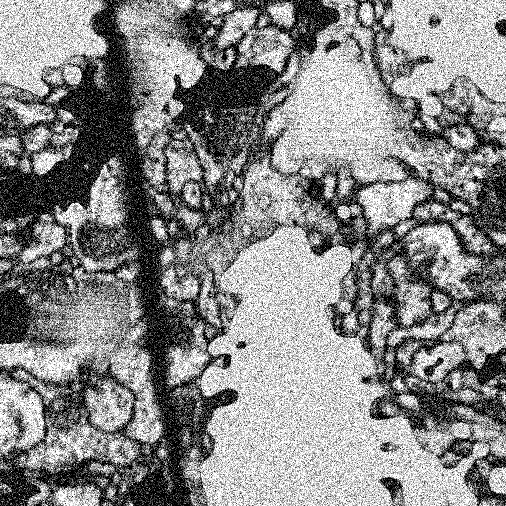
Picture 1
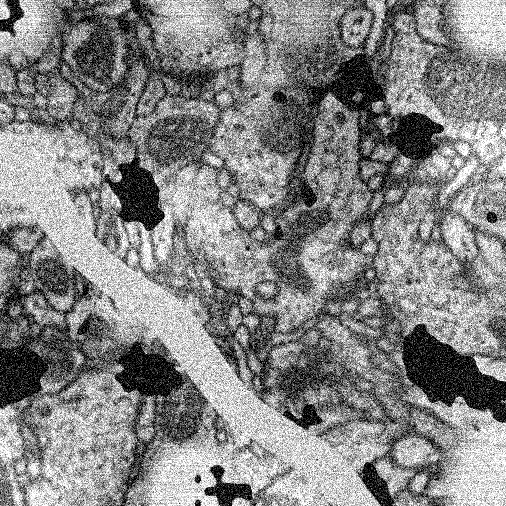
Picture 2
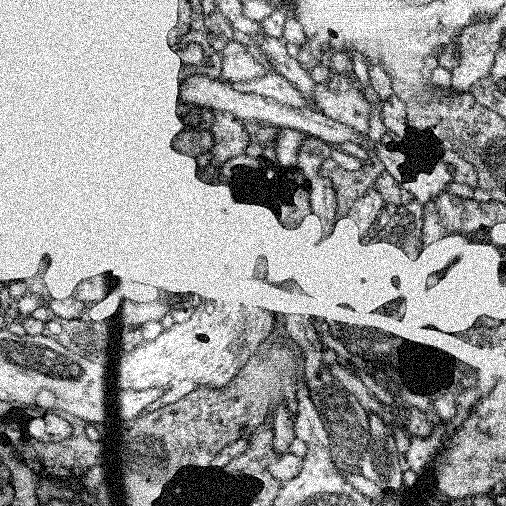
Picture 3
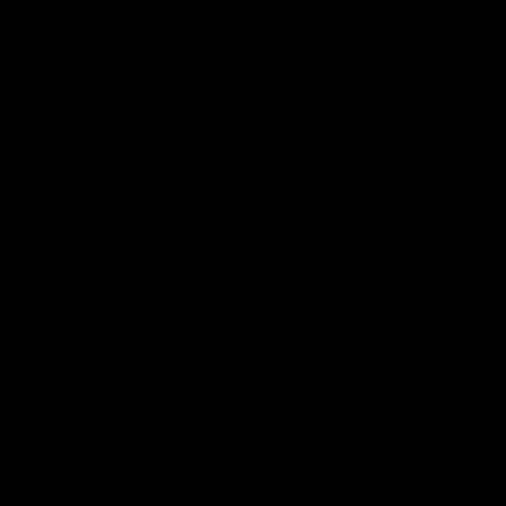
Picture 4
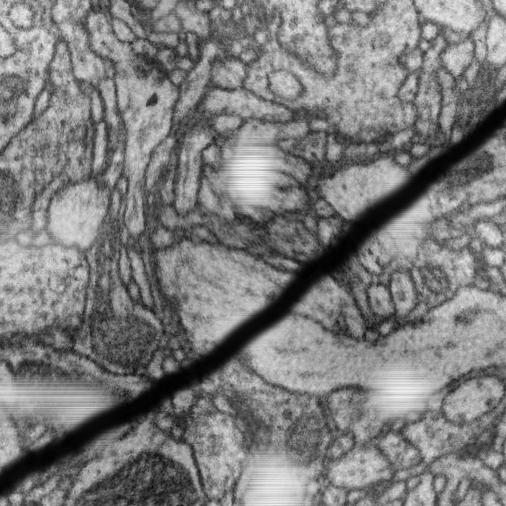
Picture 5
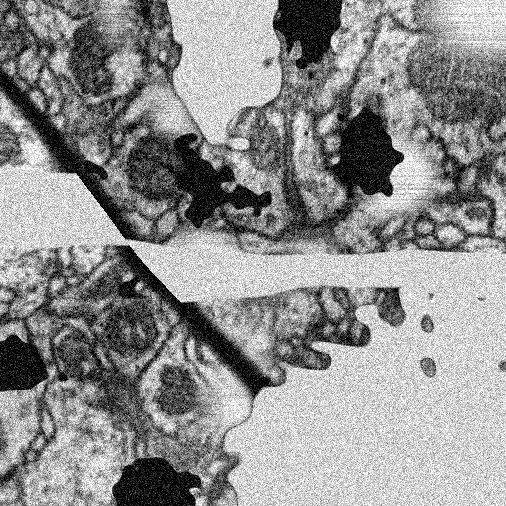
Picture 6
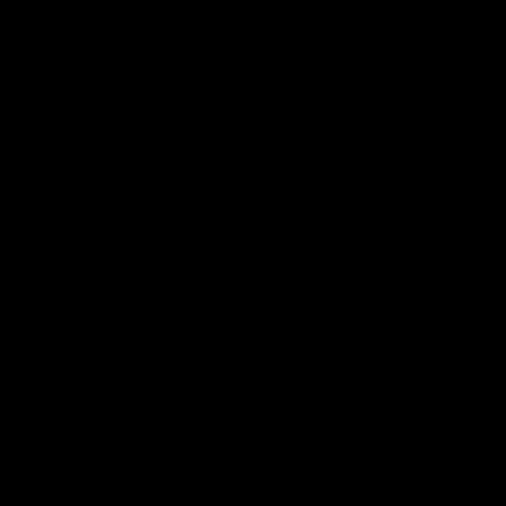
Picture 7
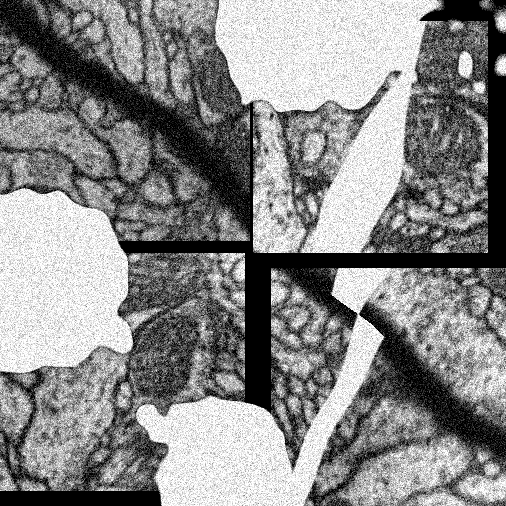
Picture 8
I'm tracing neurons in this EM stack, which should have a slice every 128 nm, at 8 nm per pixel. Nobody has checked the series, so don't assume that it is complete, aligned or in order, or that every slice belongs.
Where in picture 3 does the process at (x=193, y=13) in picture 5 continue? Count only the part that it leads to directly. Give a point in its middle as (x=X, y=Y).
(x=256, y=9)

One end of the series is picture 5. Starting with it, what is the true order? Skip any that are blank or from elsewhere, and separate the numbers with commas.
5, 3, 1, 8, 2, 6

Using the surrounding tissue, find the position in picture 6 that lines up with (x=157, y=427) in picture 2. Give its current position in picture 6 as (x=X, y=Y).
(x=174, y=437)

